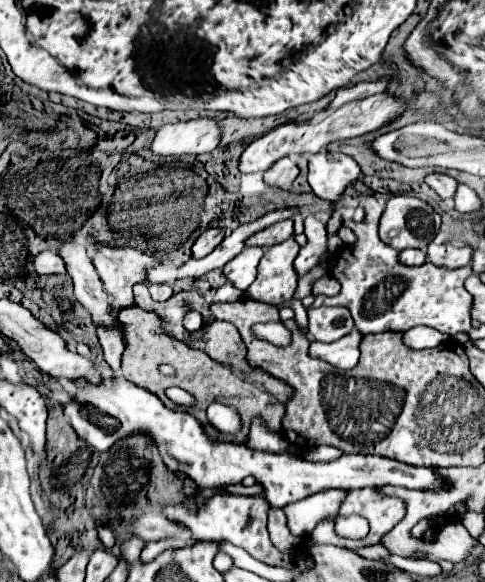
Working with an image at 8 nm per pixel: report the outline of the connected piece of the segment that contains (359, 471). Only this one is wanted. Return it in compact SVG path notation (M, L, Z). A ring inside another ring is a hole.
M105 374L101 382L97 382L97 386L89 386L89 382L71 382L75 388L75 402L71 404L63 404L63 414L65 418L69 418L69 424L73 426L73 430L77 430L77 436L85 442L89 442L89 446L93 446L99 452L109 450L119 438L131 434L131 432L149 432L151 438L157 442L157 446L161 448L163 460L165 464L169 464L167 468L173 472L183 472L187 476L191 476L195 480L195 484L199 488L217 488L221 484L237 484L247 476L253 476L257 484L261 484L263 488L263 498L269 502L269 506L273 508L283 508L291 502L299 502L311 494L317 494L321 490L329 490L329 488L341 488L341 490L351 490L351 488L365 488L365 486L403 486L409 490L445 490L445 486L449 486L449 482L445 482L445 478L437 478L437 472L433 468L417 468L417 466L409 466L391 458L381 458L381 456L365 456L365 454L343 454L331 462L309 462L303 460L301 456L291 456L291 454L269 454L269 452L255 452L255 450L247 450L245 446L239 444L231 444L231 442L213 442L209 438L209 434L205 432L205 428L187 412L175 412L171 408L167 408L155 394L133 386L129 380L125 380L123 376L109 376Z

